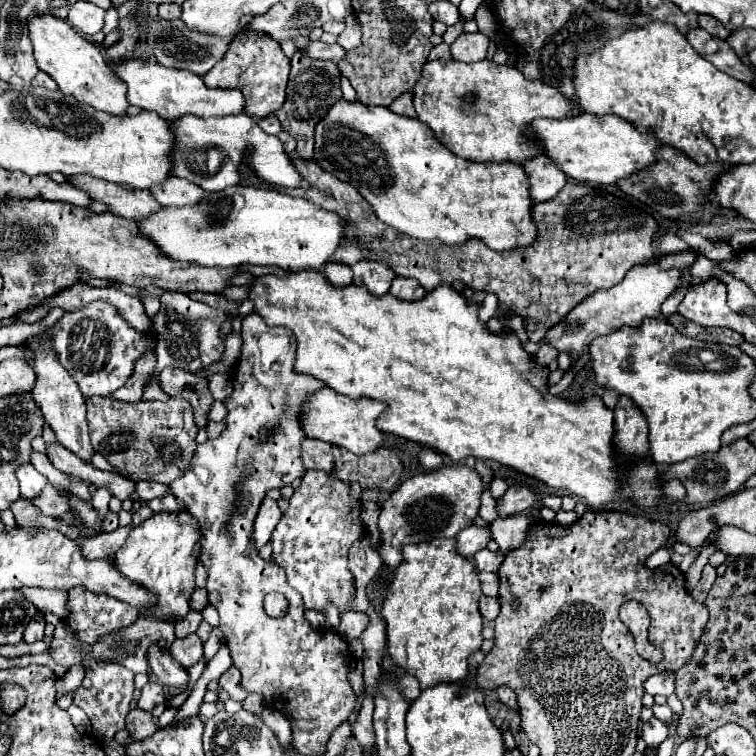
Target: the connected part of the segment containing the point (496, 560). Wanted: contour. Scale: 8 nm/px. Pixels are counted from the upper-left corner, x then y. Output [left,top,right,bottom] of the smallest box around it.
[474,549,504,573]

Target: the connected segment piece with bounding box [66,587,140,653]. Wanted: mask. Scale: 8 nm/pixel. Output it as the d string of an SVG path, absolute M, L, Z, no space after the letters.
M74 587L68 591L68 611L70 611L70 617L66 623L76 633L76 639L80 645L85 647L86 653L96 641L100 641L102 635L118 633L122 627L132 625L140 617L140 613L134 611L130 605L126 605L114 597L90 593L84 587Z

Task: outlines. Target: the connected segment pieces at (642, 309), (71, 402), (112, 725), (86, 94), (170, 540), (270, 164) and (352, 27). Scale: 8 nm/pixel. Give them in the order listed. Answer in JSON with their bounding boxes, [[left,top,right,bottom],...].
[[546,247,700,355],[34,355,94,463],[74,654,134,741],[28,11,128,115],[114,511,200,619],[170,115,310,191],[338,15,362,49]]

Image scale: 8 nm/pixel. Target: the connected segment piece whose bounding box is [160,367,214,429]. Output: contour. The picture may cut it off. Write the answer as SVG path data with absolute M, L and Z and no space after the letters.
M165 367L160 373L162 391L168 397L182 397L186 399L194 409L194 423L200 427L208 425L208 411L214 403L214 397L208 389L208 379L200 375L190 375L184 371L178 371L174 367Z

